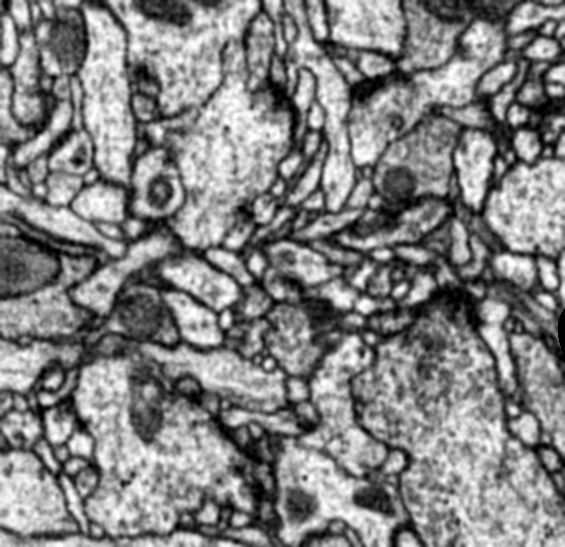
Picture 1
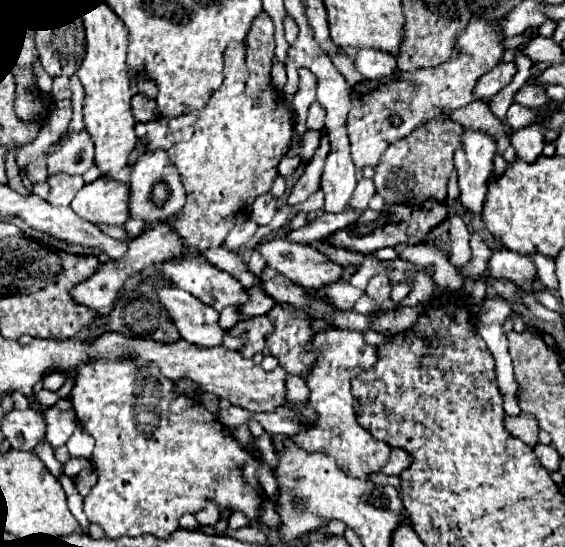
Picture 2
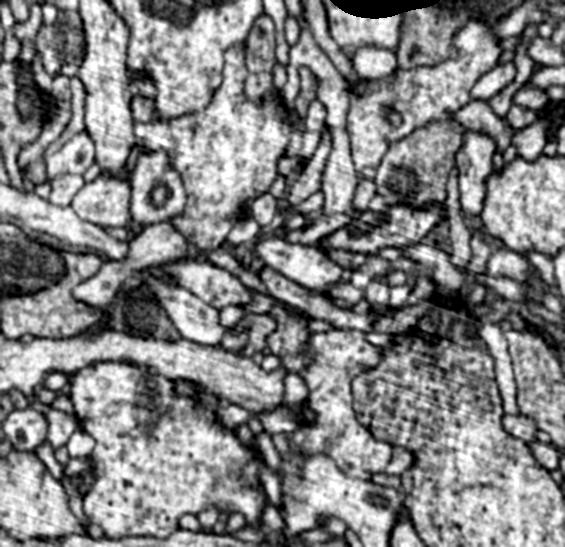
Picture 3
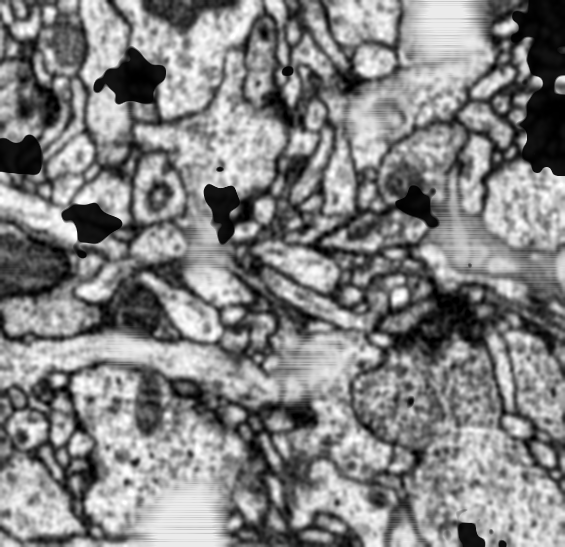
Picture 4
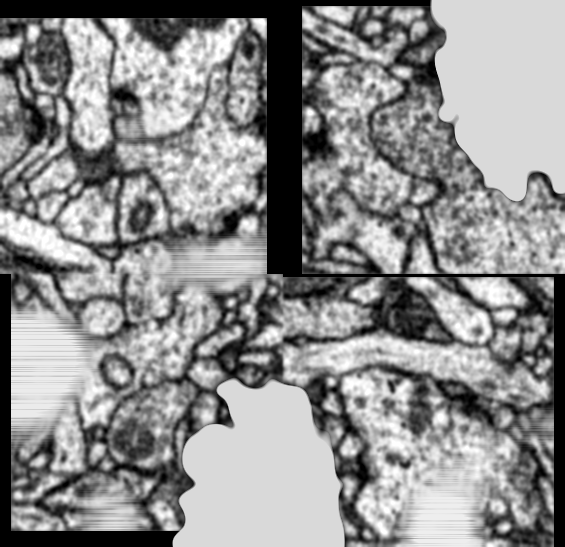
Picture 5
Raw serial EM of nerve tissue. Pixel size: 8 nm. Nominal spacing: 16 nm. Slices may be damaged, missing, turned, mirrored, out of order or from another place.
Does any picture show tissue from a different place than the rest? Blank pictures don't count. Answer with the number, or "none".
none

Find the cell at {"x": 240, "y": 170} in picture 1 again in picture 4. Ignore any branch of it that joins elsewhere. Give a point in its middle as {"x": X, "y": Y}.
{"x": 228, "y": 156}

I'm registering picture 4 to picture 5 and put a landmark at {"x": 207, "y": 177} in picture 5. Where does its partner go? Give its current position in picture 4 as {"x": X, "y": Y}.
{"x": 223, "y": 160}

